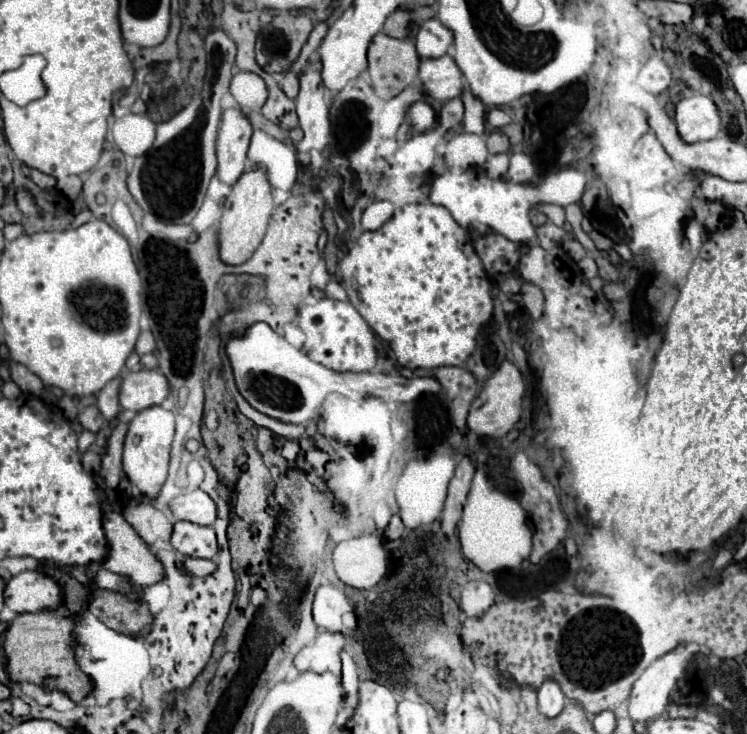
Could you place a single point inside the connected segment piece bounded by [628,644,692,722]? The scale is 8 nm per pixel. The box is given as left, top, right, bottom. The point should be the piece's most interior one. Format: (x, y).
(649, 698)

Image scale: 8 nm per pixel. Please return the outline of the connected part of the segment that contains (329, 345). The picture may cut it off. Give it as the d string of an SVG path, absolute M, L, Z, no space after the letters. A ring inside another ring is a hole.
M322 298L314 306L300 306L298 310L298 326L306 334L306 348L308 356L338 372L366 372L376 366L376 338L374 332L368 328L366 320L358 314L358 310L350 302L338 302L332 298Z

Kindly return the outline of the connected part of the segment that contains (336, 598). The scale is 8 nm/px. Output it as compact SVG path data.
M320 586L316 590L312 614L314 614L314 622L318 626L324 626L330 632L352 634L354 630L350 630L344 624L344 614L348 614L348 612L352 612L352 606L348 604L344 592L340 592L334 586Z

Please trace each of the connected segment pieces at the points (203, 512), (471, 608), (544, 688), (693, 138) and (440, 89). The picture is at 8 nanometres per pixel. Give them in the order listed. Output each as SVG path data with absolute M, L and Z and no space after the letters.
M202 490L174 498L170 510L176 520L188 520L198 526L212 526L218 514L214 500Z
M468 582L462 590L460 608L468 618L480 618L494 604L494 592L486 582Z
M544 680L544 684L538 688L538 704L540 704L540 712L548 718L558 716L562 712L566 704L566 696L558 686L558 682Z
M704 94L684 96L676 104L676 128L686 144L712 140L720 130L718 108Z
M452 56L442 58L430 58L420 62L420 82L426 86L426 90L432 94L432 98L440 102L448 102L452 98L458 98L464 90L462 72L456 66Z

